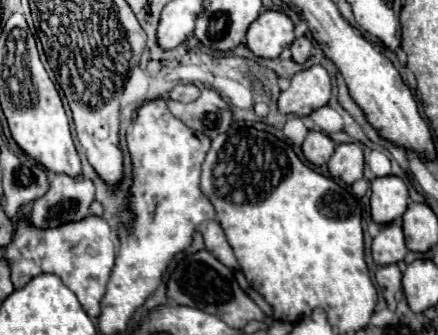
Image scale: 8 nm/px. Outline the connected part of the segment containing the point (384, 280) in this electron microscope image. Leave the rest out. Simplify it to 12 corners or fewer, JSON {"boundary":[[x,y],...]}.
{"boundary":[[398,265],[378,267],[376,283],[390,311],[402,289]]}

